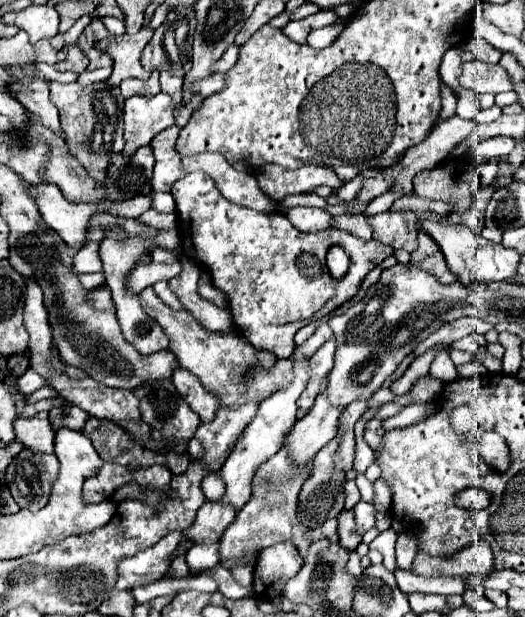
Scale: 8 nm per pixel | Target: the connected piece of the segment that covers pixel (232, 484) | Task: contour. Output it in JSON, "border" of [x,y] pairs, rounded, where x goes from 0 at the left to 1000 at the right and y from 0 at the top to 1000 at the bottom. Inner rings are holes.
{"border":[[[568,579],[564,592],[560,592],[560,621],[549,630],[541,630],[495,653],[488,676],[476,682],[476,689],[469,689],[469,695],[461,699],[457,712],[450,715],[442,734],[427,747],[423,763],[419,763],[419,773],[430,786],[430,799],[419,809],[423,815],[446,818],[446,825],[453,828],[480,806],[480,773],[499,750],[507,750],[522,734],[530,734],[545,699],[552,699],[552,692],[564,686],[564,666],[568,666],[564,647],[579,634],[583,621],[587,621],[587,585],[579,579]]]}

